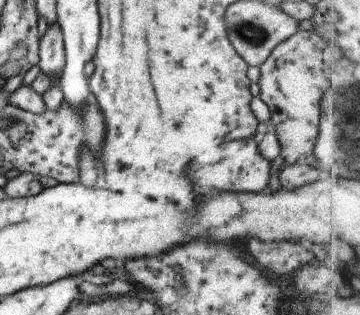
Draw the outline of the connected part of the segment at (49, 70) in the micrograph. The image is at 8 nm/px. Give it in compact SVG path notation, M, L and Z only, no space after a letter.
M51 22L43 37L38 41L39 74L45 79L51 79L49 86L58 84L60 73L64 65L64 47L59 25Z

